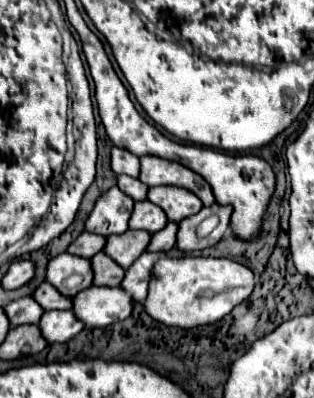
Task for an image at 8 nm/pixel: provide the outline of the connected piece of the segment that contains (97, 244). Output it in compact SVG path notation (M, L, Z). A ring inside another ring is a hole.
M82 232L80 238L76 238L76 240L66 248L66 252L90 260L94 254L98 254L98 252L104 248L104 244L106 244L106 238L104 238L104 236L96 236L96 234Z

